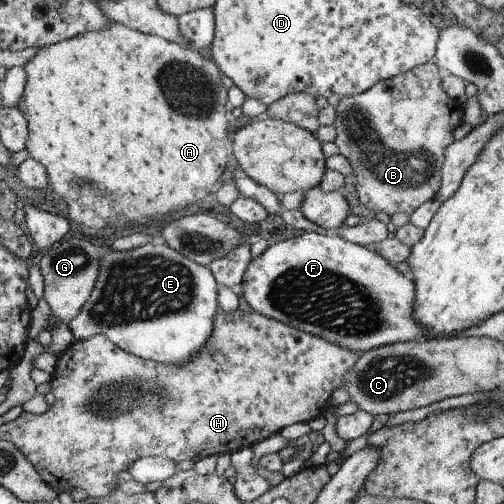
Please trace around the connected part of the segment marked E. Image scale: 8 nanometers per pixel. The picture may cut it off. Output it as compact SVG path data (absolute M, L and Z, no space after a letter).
M148 243L116 253L109 251L109 248L104 248L93 291L75 319L67 324L76 341L101 334L109 338L114 346L135 357L177 367L189 363L191 358L207 350L218 306L218 288L208 268L188 260L164 243L157 246Z

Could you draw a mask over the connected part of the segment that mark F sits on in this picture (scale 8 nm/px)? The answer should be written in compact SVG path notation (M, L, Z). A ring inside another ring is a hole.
M305 232L297 238L269 246L248 263L241 287L243 298L264 318L311 334L351 353L365 353L381 346L429 339L428 328L414 317L415 284L408 274L397 272L380 255L342 240L336 233L320 236Z

